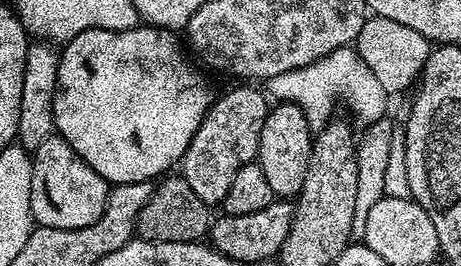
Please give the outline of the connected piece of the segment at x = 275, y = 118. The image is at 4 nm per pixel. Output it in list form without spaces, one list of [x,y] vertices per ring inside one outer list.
[[[277,103],[270,108],[261,123],[255,161],[260,165],[263,175],[267,175],[267,184],[271,187],[274,198],[293,199],[301,192],[314,140],[314,130],[309,128],[303,111],[297,105]]]

